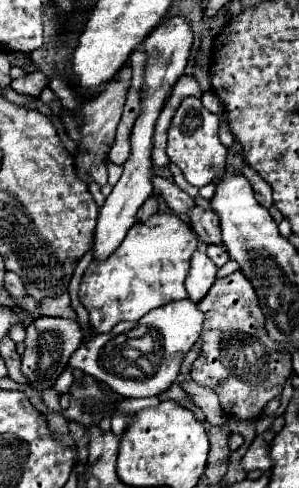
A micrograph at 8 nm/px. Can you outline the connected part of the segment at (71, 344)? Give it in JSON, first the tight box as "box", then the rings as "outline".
{"box":[21,317,83,391],"outline":[[[39,317],[33,321],[33,325],[27,327],[27,339],[25,339],[25,353],[23,353],[23,363],[21,371],[29,377],[29,385],[37,391],[51,389],[57,381],[57,377],[63,373],[67,367],[69,357],[75,353],[75,349],[83,343],[83,333],[79,325],[71,319],[61,319],[61,317]]]}

